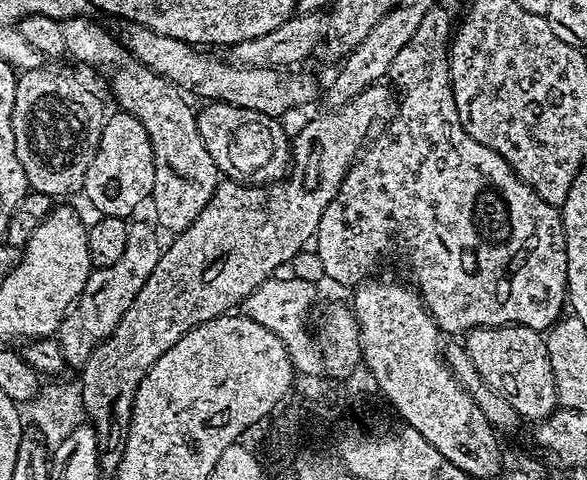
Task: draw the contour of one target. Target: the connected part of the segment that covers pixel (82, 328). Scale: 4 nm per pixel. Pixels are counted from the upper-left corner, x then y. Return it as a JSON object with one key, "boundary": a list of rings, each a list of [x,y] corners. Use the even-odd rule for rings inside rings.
{"boundary":[[[134,220],[128,223],[129,239],[125,242],[125,250],[120,260],[113,262],[113,266],[96,268],[92,271],[85,282],[85,290],[81,290],[78,300],[68,309],[60,323],[57,339],[72,369],[82,369],[83,363],[91,357],[96,346],[119,325],[125,310],[133,306],[133,298],[137,298],[141,286],[149,282],[153,266],[157,266],[161,255],[158,236],[160,233],[154,223],[151,225],[143,220]]]}

